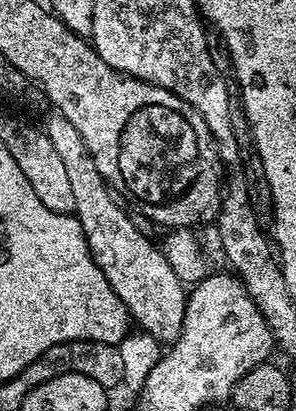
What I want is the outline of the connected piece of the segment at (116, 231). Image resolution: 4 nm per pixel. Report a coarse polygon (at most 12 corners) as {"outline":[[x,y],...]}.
{"outline":[[46,125],[94,262],[139,331],[171,345],[186,285],[120,209],[82,134]]}

